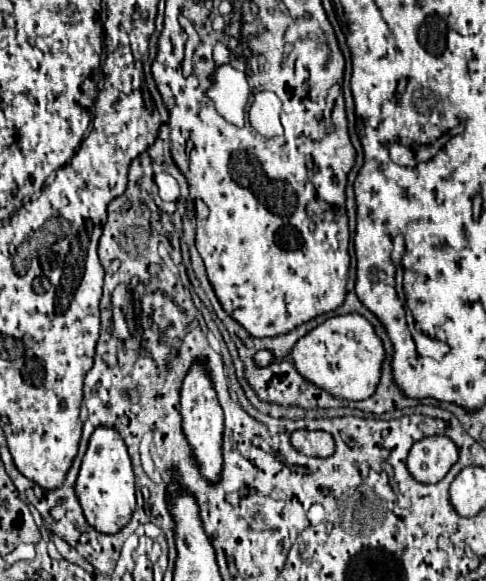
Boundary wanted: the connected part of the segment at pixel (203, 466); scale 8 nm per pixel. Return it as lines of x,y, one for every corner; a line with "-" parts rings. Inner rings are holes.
196,363
190,373
184,379
182,385
182,399
180,399
180,415
182,415
182,431
186,435
186,441
192,449
192,457
200,469
200,475
210,483
218,483
222,479
222,407
218,403
218,397
214,395
214,387
210,383
210,377
206,375
206,369
202,363

